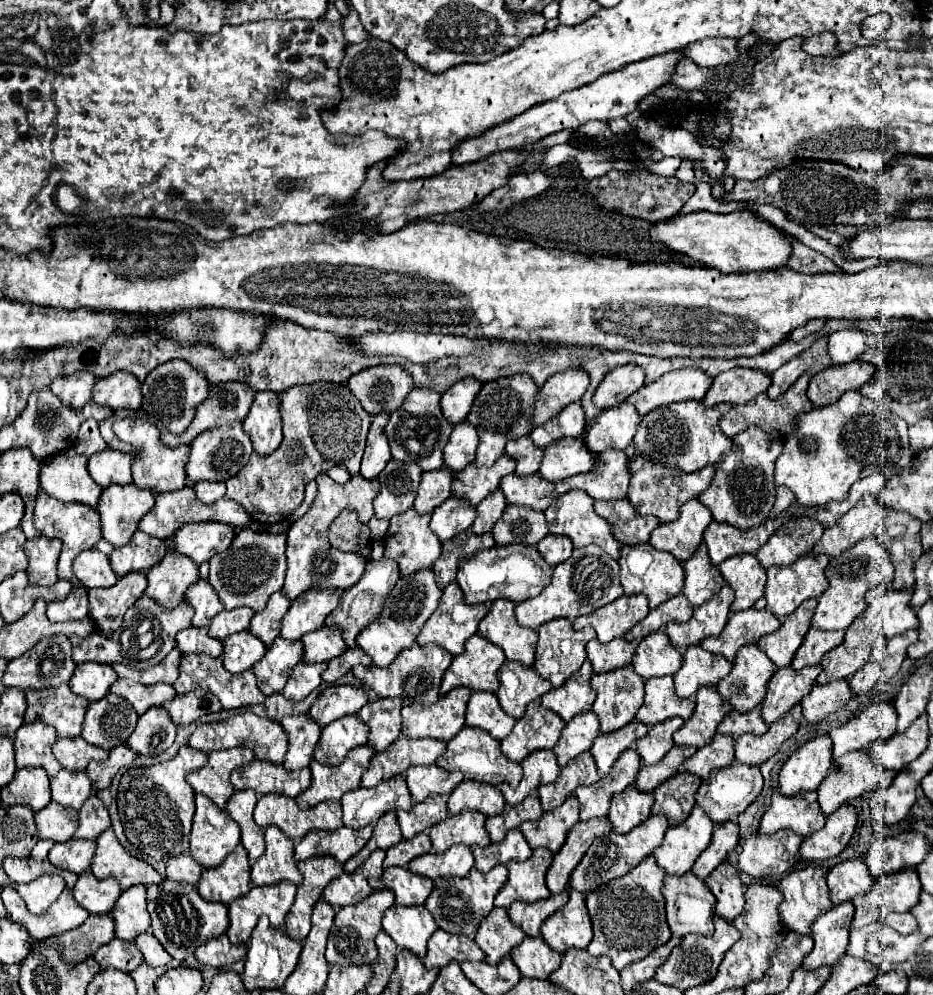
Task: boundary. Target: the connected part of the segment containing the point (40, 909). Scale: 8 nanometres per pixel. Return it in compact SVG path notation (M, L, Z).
M46 875L28 885L14 885L24 899L29 911L34 915L46 913L46 909L58 899L64 890L64 879L60 875Z

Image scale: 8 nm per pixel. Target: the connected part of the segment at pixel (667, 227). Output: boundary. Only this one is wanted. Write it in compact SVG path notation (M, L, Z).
M694 211L686 215L676 215L664 219L650 227L652 241L668 247L670 251L684 253L706 267L714 267L722 273L744 273L744 271L764 271L786 265L790 255L790 243L780 229L772 227L768 221L758 219L750 211L734 211L728 215Z

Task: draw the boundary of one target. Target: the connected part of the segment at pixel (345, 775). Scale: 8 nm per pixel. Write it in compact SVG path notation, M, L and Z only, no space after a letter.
M368 745L352 749L346 759L336 767L320 765L318 761L310 763L312 783L302 797L296 797L300 809L310 809L326 799L340 799L344 793L358 789L362 773L368 769L368 761L376 751Z

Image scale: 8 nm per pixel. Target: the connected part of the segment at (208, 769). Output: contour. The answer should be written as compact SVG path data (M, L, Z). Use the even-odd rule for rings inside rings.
M234 747L226 751L212 751L208 753L208 763L188 775L188 783L194 793L202 793L212 799L220 809L226 807L226 801L234 793L230 785L230 773L242 765L254 761L254 753L246 747Z

